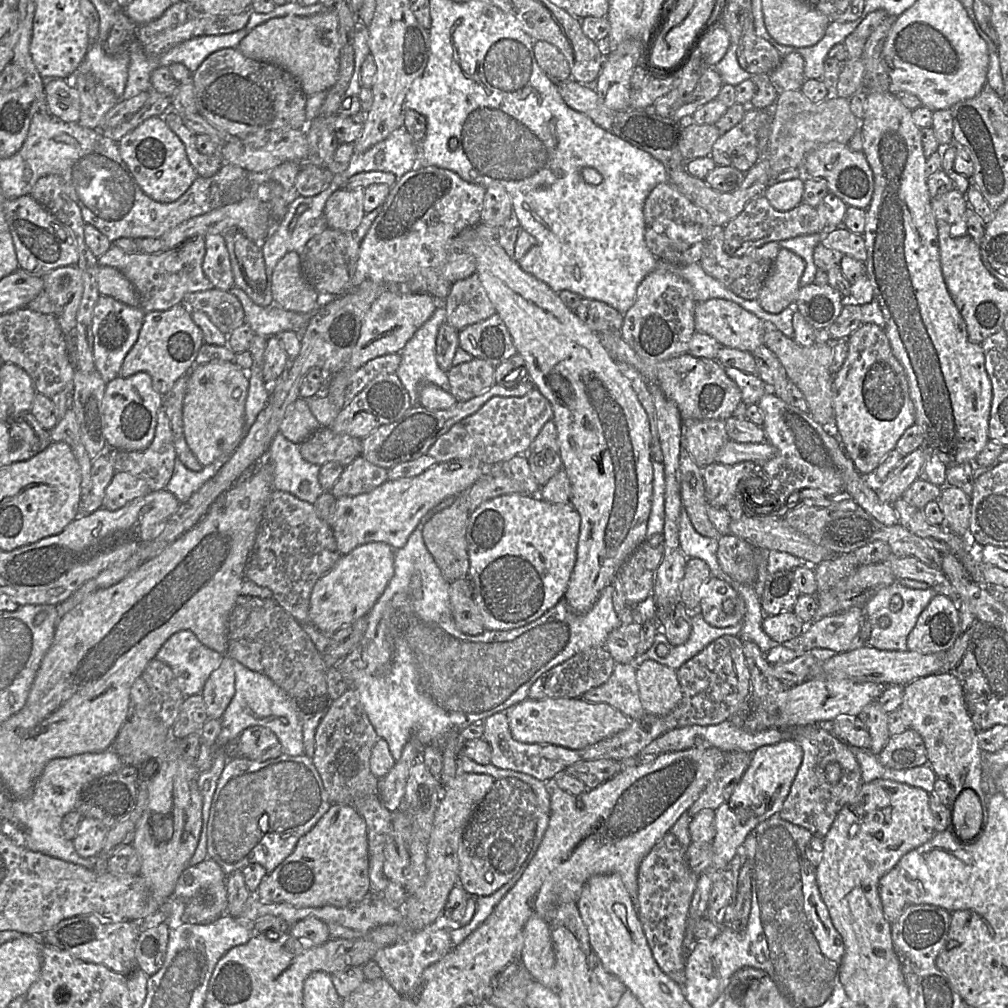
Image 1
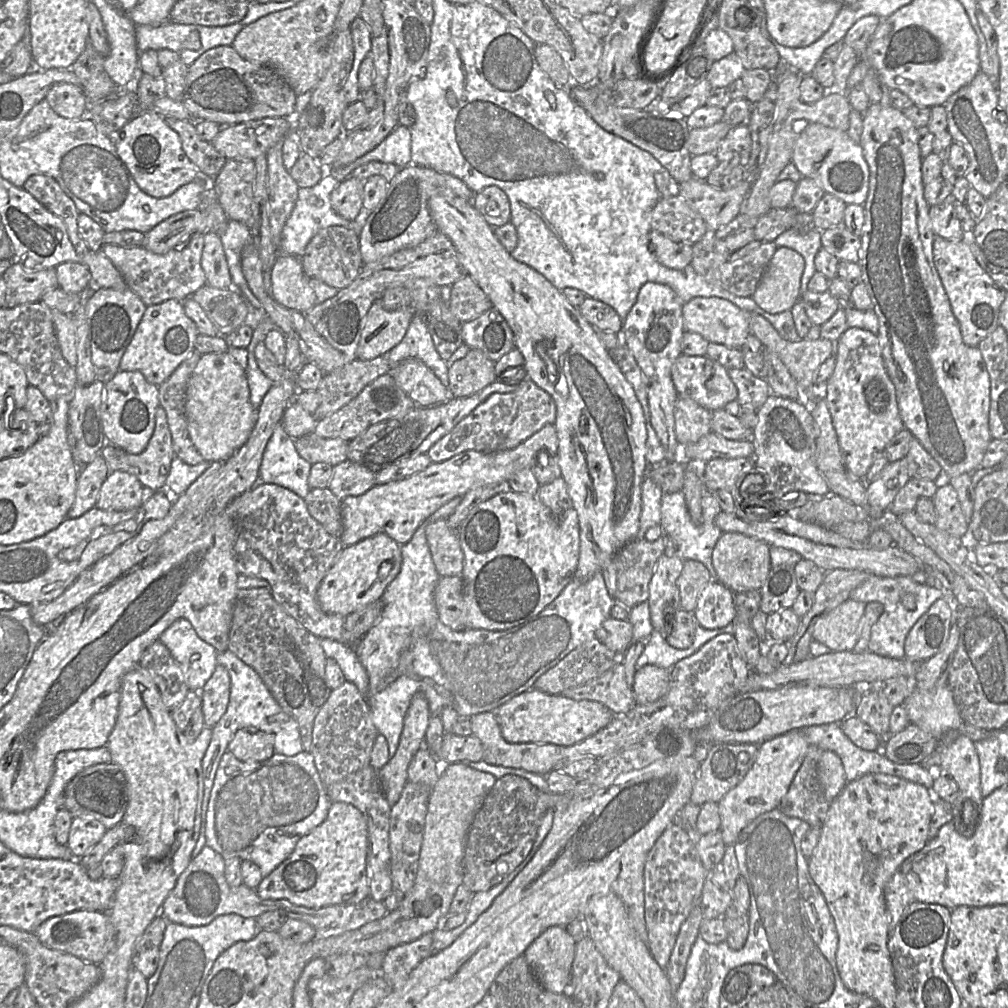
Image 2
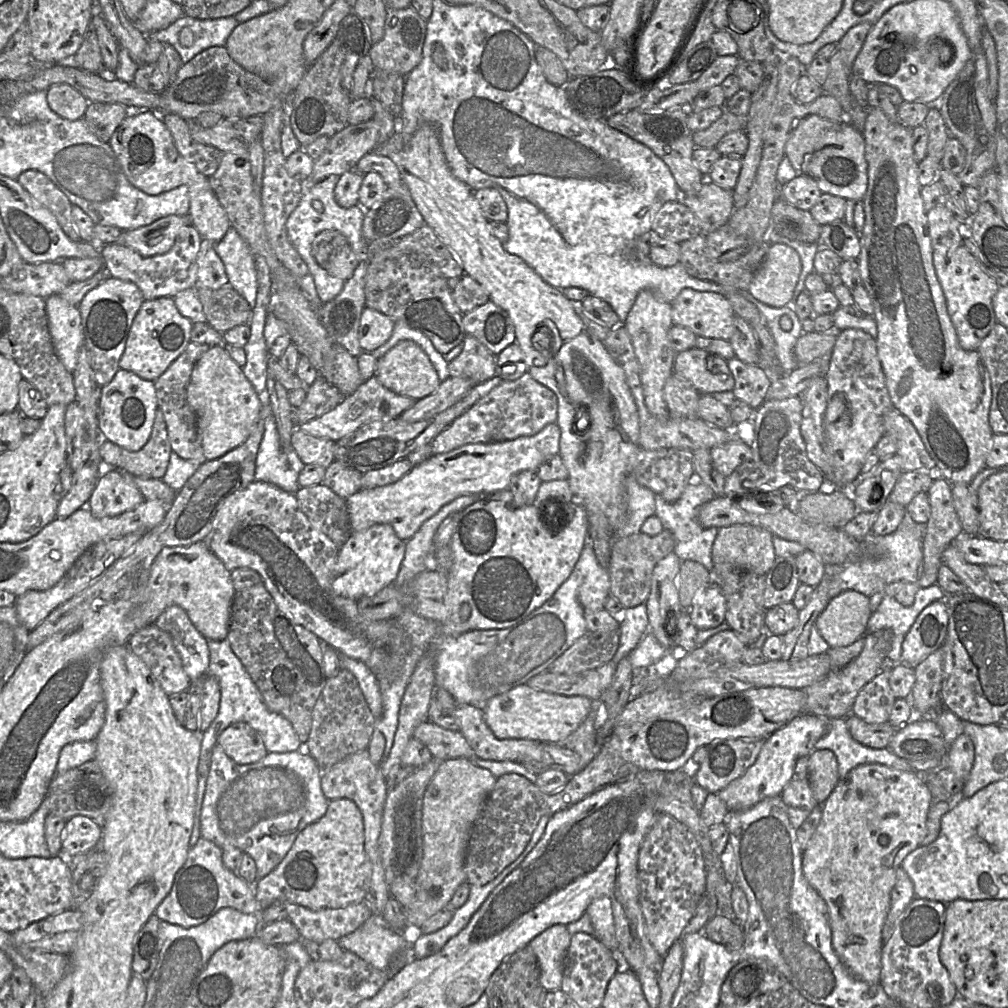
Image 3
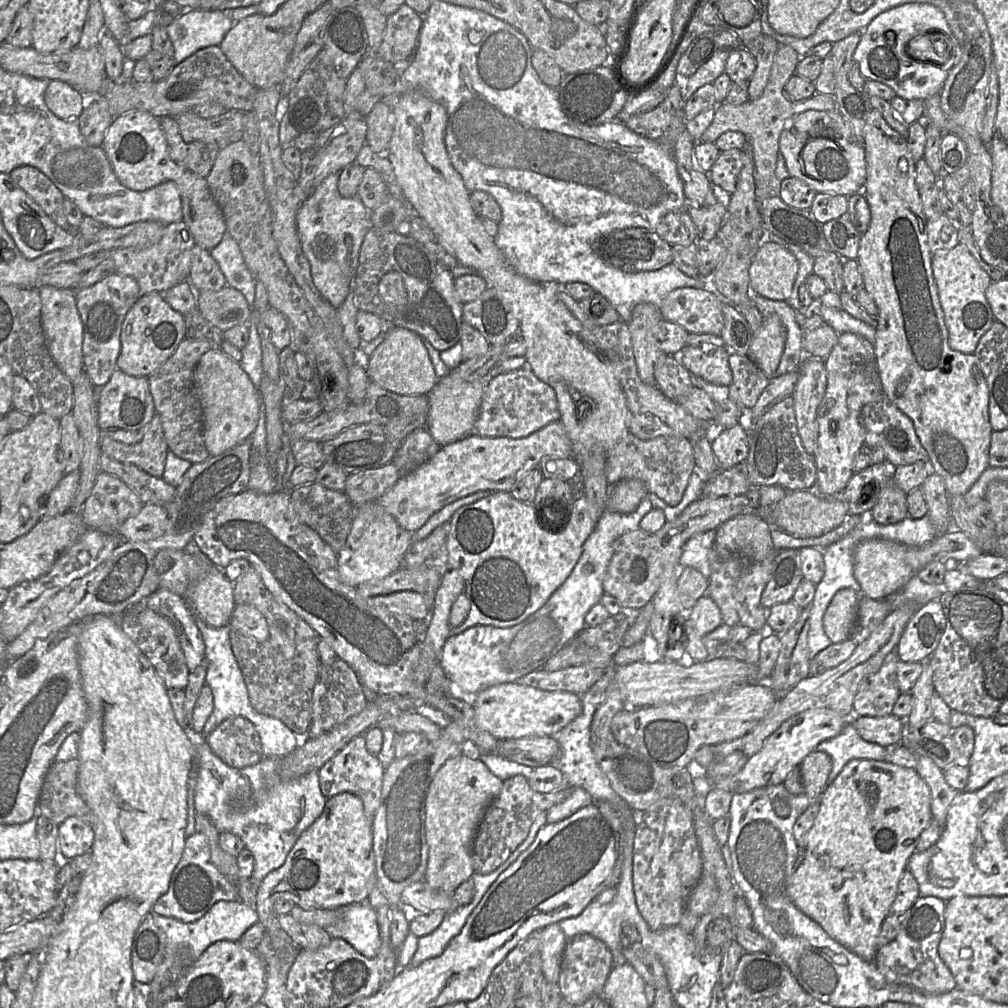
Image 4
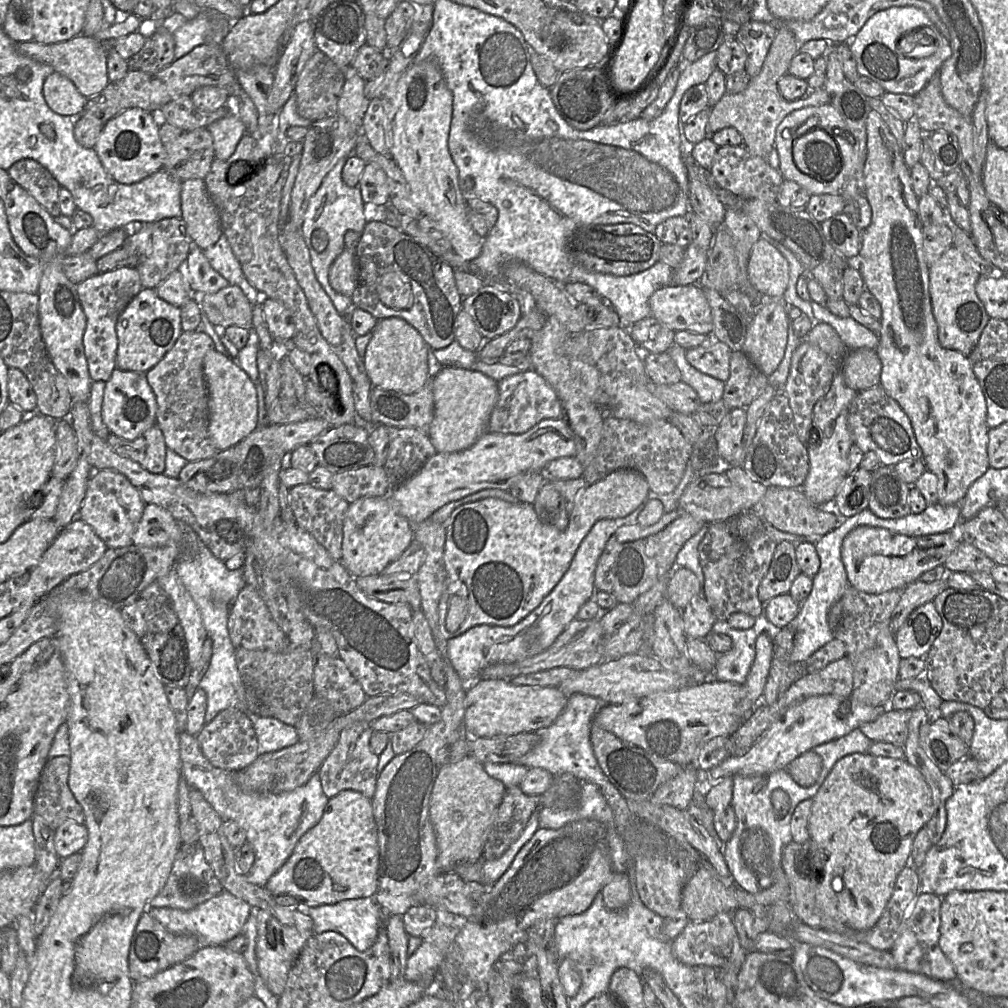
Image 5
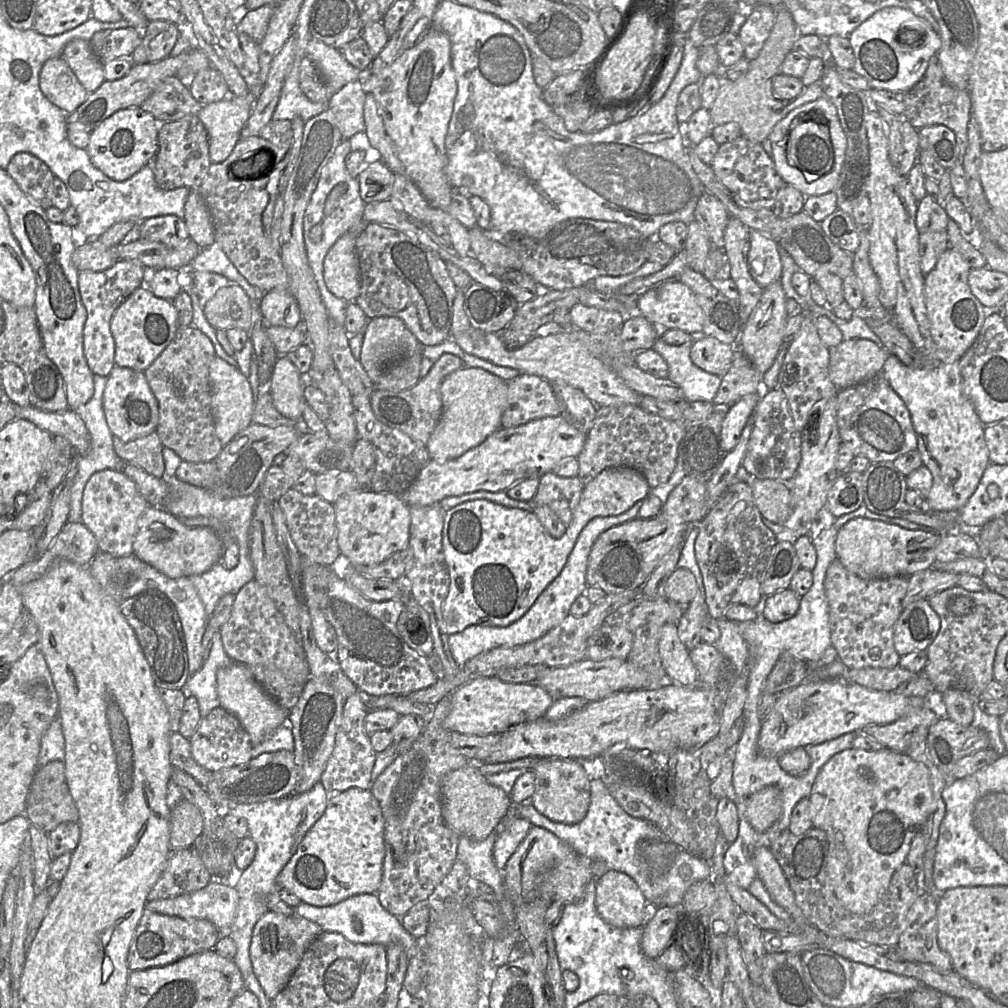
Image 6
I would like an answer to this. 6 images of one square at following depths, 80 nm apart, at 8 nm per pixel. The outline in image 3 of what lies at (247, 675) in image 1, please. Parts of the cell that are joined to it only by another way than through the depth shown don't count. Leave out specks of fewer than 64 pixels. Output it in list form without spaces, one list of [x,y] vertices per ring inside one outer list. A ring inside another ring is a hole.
[[[226,638],[221,641],[207,640],[207,644],[210,653],[208,675],[217,679],[220,686],[221,697],[218,714],[209,728],[202,734],[201,738],[200,756],[197,768],[198,787],[195,818],[200,818],[213,748],[217,744],[220,734],[232,723],[245,722],[259,732],[268,753],[300,752],[300,748],[302,747],[302,743],[298,739],[290,721],[267,708],[257,686],[252,681],[241,661],[232,651],[228,639]]]

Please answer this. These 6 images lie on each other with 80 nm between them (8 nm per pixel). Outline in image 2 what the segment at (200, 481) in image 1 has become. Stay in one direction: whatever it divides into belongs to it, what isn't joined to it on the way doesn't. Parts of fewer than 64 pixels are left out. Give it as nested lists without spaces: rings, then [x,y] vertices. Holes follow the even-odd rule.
[[[174,456],[165,482],[165,490],[173,498],[184,494],[210,465],[210,462],[203,461],[198,465],[192,466]]]

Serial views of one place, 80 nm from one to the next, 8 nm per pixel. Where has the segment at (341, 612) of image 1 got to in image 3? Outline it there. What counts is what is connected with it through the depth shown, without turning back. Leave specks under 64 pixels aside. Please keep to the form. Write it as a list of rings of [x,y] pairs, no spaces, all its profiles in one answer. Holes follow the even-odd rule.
[[[374,524],[362,531],[352,531],[339,548],[331,576],[333,591],[359,600],[373,596],[395,582],[405,554],[406,541],[400,539],[389,524]]]

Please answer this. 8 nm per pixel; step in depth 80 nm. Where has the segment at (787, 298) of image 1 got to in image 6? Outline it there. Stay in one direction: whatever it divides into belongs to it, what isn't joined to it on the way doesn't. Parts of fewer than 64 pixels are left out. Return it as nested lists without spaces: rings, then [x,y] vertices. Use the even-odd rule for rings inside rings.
[[[757,230],[750,231],[748,267],[753,279],[763,289],[781,281],[782,262],[778,244]]]

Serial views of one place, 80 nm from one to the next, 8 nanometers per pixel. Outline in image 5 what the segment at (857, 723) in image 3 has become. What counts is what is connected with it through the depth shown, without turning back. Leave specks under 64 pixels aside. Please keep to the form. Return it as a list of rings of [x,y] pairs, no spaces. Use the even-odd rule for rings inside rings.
[[[888,708],[874,721],[862,724],[860,731],[871,741],[886,742],[904,748],[911,710]]]

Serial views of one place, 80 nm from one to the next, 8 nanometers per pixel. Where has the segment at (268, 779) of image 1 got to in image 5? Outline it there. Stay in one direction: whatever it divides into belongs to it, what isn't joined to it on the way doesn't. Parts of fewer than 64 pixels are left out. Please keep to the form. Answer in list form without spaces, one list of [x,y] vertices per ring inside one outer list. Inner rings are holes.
[[[187,732],[179,733],[179,747],[181,759],[181,771],[183,778],[190,788],[199,790],[206,801],[217,812],[220,818],[232,820],[239,824],[246,832],[246,841],[250,843],[254,850],[255,860],[245,875],[246,879],[255,885],[265,887],[270,877],[275,874],[292,854],[300,838],[322,818],[326,804],[330,798],[324,793],[319,774],[314,773],[310,779],[302,786],[294,790],[278,794],[261,794],[244,792],[234,780],[233,772],[213,766],[203,755],[196,736]]]

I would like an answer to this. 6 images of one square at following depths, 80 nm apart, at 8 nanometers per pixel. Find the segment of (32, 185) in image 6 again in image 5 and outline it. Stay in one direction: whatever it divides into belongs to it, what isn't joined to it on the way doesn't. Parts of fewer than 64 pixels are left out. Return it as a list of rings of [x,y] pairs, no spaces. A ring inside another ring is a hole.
[[[21,159],[8,170],[9,177],[28,192],[51,217],[62,215],[58,193],[60,185],[41,164],[33,159]]]

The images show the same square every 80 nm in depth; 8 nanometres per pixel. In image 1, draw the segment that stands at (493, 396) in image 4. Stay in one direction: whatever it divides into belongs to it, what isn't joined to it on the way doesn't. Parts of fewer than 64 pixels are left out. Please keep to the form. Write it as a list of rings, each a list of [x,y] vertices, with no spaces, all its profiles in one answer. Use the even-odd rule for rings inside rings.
[[[533,388],[522,397],[494,396],[477,412],[454,424],[428,449],[426,455],[437,463],[453,459],[477,460],[485,467],[499,465],[527,452],[546,422],[553,419],[550,402]]]

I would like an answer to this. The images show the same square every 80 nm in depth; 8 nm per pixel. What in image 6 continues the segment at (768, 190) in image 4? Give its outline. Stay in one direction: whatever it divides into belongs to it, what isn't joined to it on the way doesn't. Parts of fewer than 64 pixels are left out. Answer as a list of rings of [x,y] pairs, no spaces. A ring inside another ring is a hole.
[[[779,9],[769,37],[758,56],[750,61],[746,74],[735,81],[720,78],[718,95],[709,109],[712,126],[735,122],[740,126],[742,136],[750,141],[762,143],[769,137],[775,125],[792,110],[824,96],[820,82],[805,87],[804,91],[793,100],[779,100],[772,93],[772,78],[780,74],[781,65],[786,55],[793,50],[798,36],[798,27],[791,13],[786,9]]]

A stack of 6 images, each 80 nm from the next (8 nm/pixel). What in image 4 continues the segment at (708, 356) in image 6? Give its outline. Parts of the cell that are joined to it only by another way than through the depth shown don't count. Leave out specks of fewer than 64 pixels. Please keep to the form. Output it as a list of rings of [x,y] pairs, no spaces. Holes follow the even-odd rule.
[[[712,344],[702,347],[684,346],[678,353],[679,362],[691,373],[707,382],[729,386],[733,376],[729,366],[730,351]]]

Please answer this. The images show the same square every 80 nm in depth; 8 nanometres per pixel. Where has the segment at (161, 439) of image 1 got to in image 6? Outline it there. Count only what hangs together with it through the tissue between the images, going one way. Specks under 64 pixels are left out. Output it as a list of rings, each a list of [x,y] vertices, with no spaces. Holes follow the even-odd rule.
[[[155,430],[129,441],[113,436],[112,442],[115,453],[123,461],[135,464],[153,476],[164,475],[163,445]]]

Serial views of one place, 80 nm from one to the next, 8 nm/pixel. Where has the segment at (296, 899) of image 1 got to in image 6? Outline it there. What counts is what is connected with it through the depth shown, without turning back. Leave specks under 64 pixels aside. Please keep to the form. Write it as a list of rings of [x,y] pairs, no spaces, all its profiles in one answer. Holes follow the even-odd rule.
[[[351,787],[329,795],[323,815],[308,830],[277,877],[279,888],[287,888],[302,902],[314,906],[330,906],[351,896],[363,893],[377,893],[383,875],[385,857],[385,822],[378,800],[370,789]],[[268,910],[258,920],[253,929],[250,959],[254,974],[270,1000],[287,986],[305,951],[322,932],[316,922],[296,913],[286,916]]]

